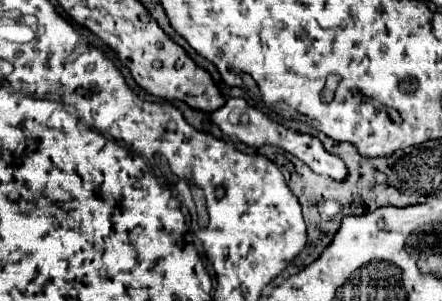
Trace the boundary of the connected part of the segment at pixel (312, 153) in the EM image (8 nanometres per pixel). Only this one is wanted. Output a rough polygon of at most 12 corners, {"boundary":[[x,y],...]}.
{"boundary":[[243,97],[211,121],[249,147],[275,145],[317,175],[345,179],[345,163],[321,141],[271,121]]}

